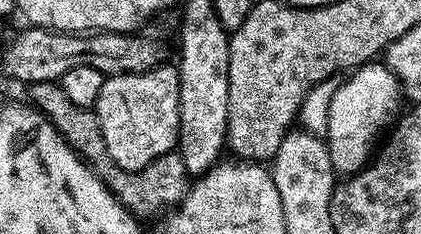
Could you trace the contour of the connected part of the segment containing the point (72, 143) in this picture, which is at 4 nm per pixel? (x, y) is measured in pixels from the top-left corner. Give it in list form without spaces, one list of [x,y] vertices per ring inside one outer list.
[[[44,81],[29,85],[28,100],[33,108],[38,109],[60,133],[68,145],[77,152],[82,161],[88,163],[93,172],[108,185],[113,196],[138,218],[153,217],[164,214],[181,204],[189,191],[191,178],[187,167],[183,167],[180,152],[174,151],[155,159],[147,167],[139,171],[127,171],[119,167],[111,159],[107,147],[103,143],[103,131],[99,127],[96,112],[90,107],[79,107],[79,103],[71,103],[71,98],[63,91],[60,83]]]

